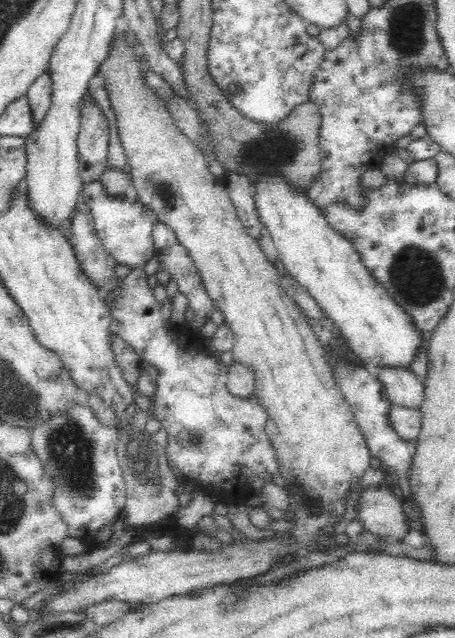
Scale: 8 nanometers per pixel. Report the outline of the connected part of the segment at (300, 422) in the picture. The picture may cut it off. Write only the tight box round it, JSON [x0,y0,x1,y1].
[47,34,372,611]

